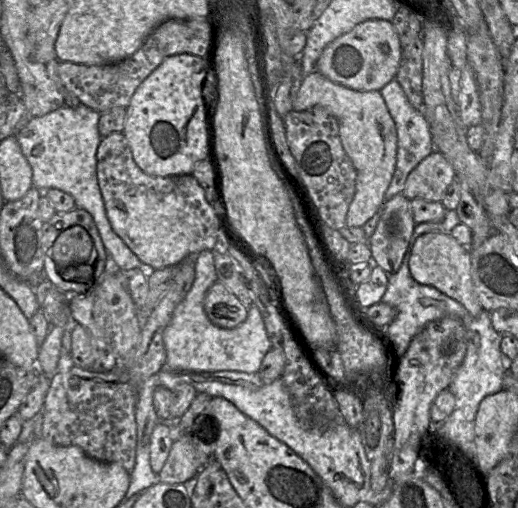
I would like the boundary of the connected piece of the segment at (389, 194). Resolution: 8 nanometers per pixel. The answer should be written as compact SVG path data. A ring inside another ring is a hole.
M396 79L386 84L380 93L395 122L398 137L397 162L391 183L385 193L385 202L403 192L410 172L429 154L434 151L430 128L423 113L413 107Z

